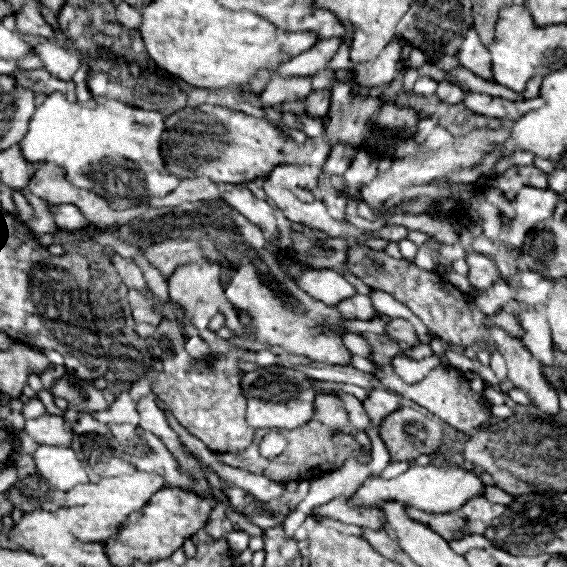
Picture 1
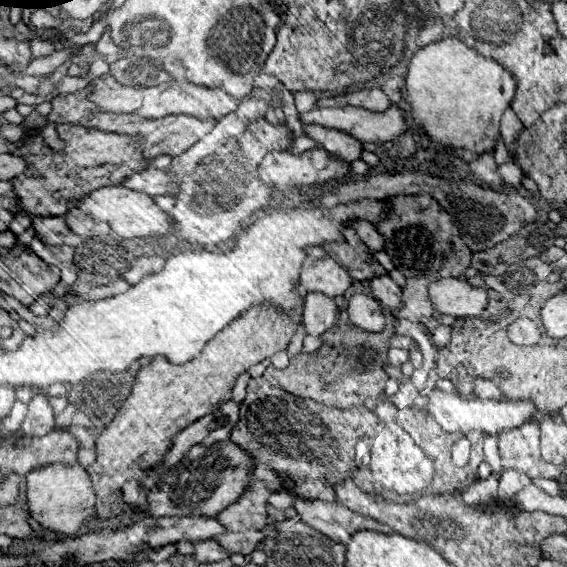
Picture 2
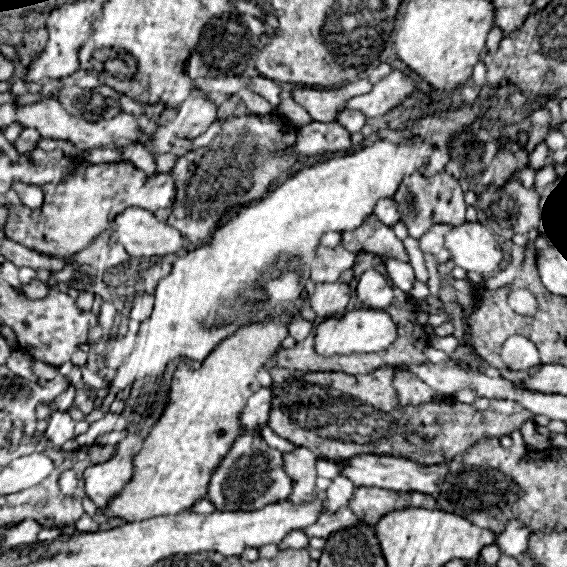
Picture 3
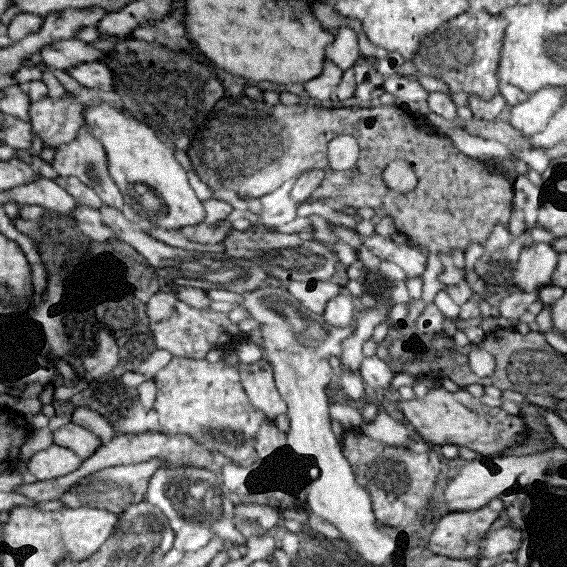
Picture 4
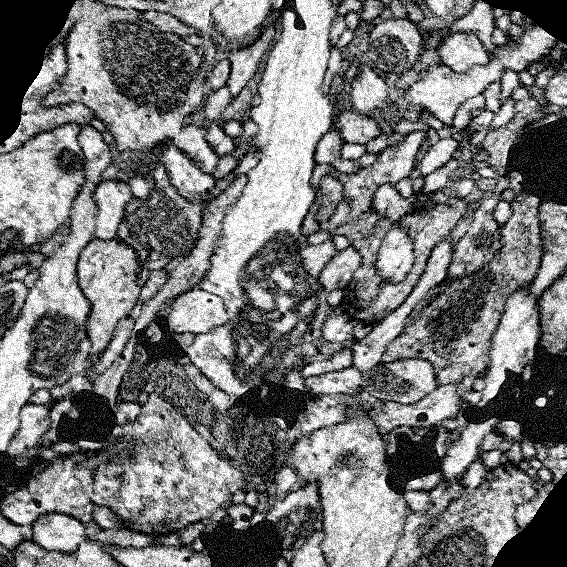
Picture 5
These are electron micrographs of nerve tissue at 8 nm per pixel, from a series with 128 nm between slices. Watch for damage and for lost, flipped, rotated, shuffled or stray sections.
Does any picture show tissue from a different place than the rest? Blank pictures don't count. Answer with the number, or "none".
none

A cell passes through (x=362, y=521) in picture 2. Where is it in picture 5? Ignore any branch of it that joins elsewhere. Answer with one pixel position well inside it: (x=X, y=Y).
(x=555, y=306)

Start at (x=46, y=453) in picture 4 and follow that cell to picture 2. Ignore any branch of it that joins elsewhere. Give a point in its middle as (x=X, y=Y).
(x=63, y=500)

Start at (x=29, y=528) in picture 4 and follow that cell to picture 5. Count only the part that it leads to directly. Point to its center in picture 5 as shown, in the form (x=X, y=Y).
(x=364, y=515)

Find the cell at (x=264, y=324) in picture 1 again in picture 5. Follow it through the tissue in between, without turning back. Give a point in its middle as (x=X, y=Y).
(x=199, y=310)

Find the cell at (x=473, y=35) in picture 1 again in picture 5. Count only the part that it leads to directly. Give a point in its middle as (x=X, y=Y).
(x=168, y=22)

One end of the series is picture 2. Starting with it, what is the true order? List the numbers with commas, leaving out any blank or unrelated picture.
2, 3, 5, 1, 4

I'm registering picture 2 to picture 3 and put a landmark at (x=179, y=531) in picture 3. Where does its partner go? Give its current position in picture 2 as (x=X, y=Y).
(x=108, y=542)

